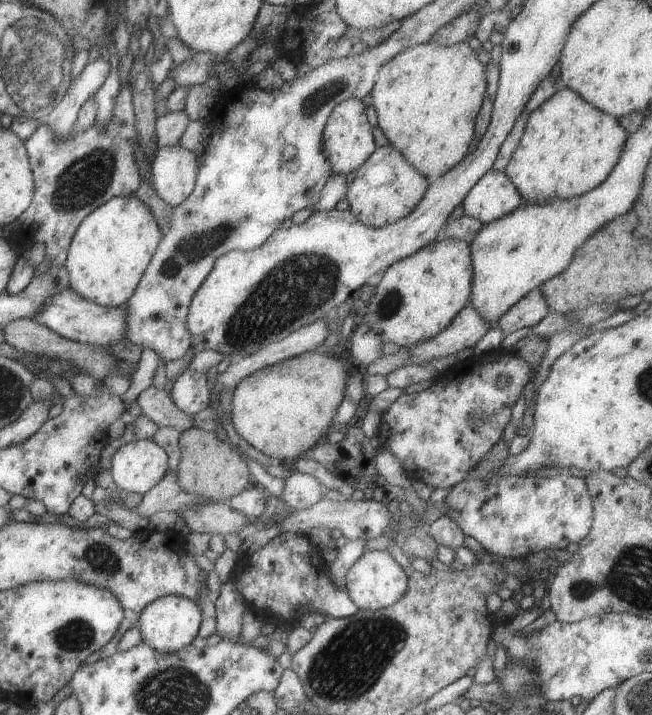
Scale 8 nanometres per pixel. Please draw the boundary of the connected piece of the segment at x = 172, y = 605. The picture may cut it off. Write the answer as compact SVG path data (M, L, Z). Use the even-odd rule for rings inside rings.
M167 595L156 598L146 604L137 615L136 627L141 634L141 642L145 642L149 648L157 652L179 652L181 648L189 646L191 640L198 635L200 620L202 619L200 608L183 596Z

